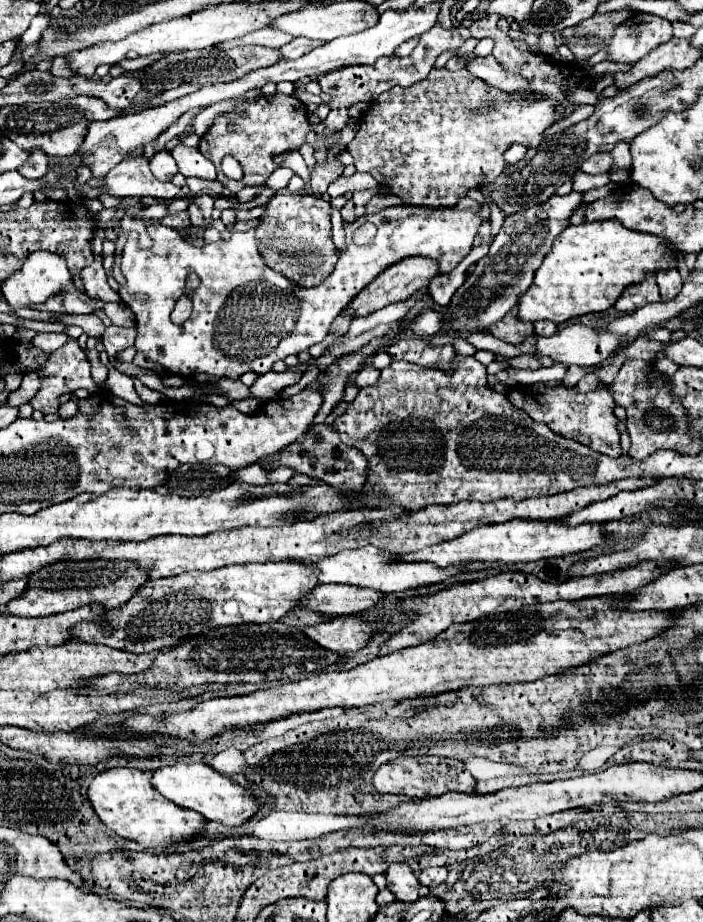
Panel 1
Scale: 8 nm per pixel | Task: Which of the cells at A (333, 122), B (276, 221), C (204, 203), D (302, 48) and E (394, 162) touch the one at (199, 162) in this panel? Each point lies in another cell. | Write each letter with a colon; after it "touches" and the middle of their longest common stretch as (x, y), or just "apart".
A: apart
B: apart
C: apart
D: apart
E: apart

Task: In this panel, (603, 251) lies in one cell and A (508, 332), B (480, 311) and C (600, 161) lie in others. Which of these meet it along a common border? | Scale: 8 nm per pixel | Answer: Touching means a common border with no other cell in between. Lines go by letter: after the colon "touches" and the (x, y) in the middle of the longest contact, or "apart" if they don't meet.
A: touches (519, 317)
B: touches (540, 265)
C: apart

